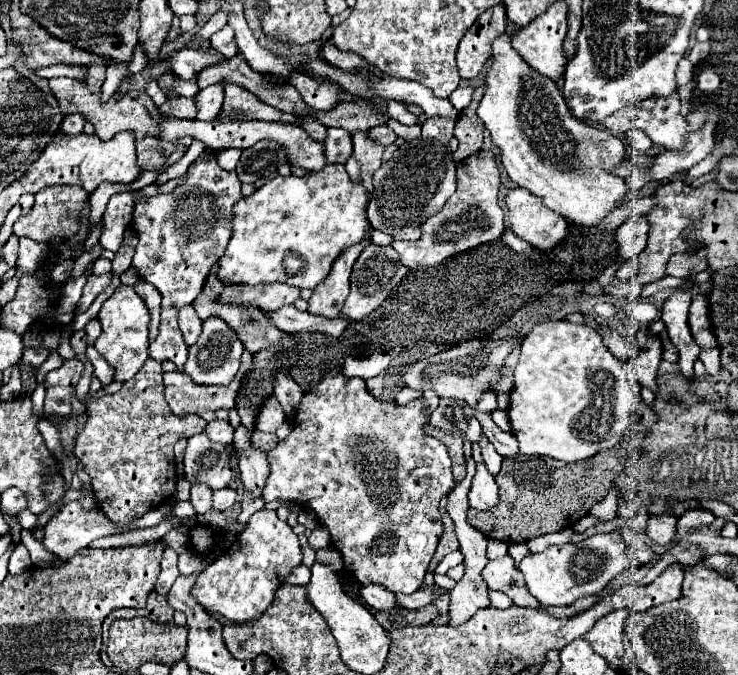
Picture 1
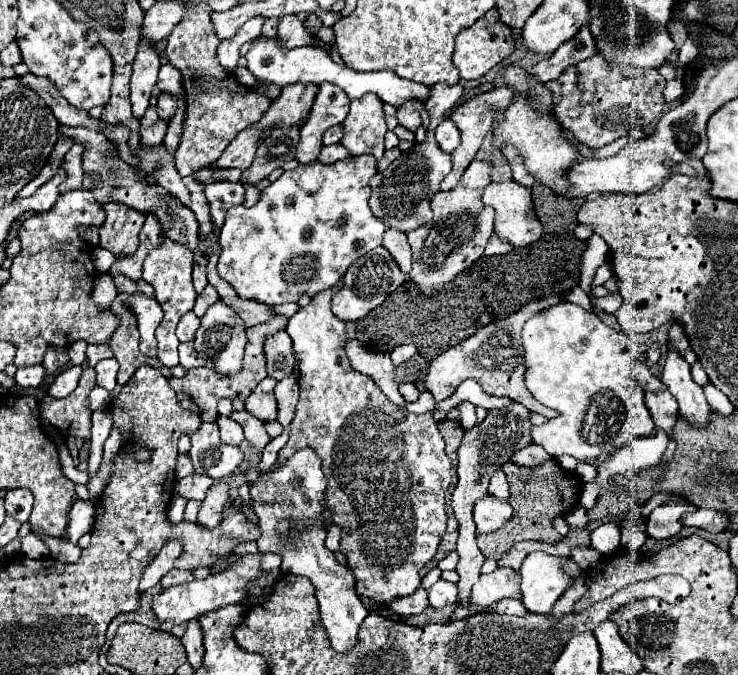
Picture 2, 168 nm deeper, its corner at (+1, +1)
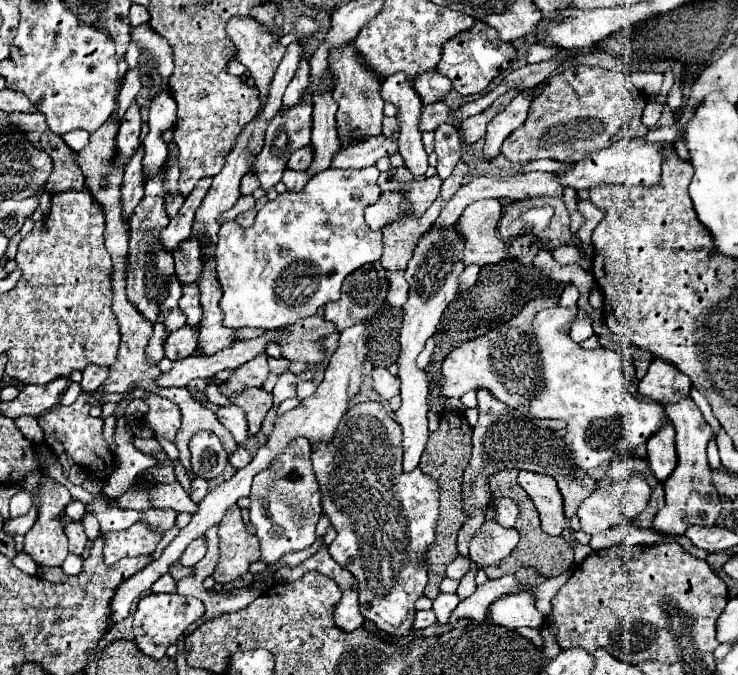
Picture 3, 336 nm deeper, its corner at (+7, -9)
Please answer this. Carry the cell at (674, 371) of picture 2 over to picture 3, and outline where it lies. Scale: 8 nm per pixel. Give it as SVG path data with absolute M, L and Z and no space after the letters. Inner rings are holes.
M689 395L681 397L675 403L663 403L663 409L677 433L675 435L677 467L669 475L667 483L663 483L665 507L655 515L651 529L663 535L683 535L689 525L713 525L721 511L719 495L711 483L711 473L707 463L707 445L713 437L713 431Z

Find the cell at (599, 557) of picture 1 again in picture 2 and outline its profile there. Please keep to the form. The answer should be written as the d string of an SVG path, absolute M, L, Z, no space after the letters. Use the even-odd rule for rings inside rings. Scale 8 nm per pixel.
M531 553L525 557L521 567L521 603L527 611L547 615L551 605L571 585L569 575L561 571L559 563L561 557L545 553Z

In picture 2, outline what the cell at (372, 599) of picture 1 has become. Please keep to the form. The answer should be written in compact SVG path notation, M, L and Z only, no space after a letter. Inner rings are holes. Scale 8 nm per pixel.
M419 587L413 595L401 597L401 601L397 599L397 601L393 601L389 605L389 609L395 611L395 613L399 613L399 615L419 615L427 607L429 607L429 597L427 597L427 591L423 587Z

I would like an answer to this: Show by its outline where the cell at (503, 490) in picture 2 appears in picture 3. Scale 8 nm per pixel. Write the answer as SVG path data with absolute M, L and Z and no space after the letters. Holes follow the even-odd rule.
M507 497L495 499L493 509L495 509L495 521L499 521L503 527L513 527L515 525L517 505L511 499L507 499Z

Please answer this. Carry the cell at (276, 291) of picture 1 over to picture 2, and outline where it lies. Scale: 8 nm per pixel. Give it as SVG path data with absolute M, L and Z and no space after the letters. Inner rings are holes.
M207 285L207 287L197 295L197 301L195 301L193 313L195 313L197 317L203 317L205 311L207 311L215 301L219 301L219 295L217 295L217 291L213 289L213 285Z

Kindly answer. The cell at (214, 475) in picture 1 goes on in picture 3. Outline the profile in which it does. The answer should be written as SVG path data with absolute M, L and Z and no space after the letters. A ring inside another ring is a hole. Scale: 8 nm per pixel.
M199 431L193 435L191 443L191 471L203 479L215 479L223 473L227 465L227 453L221 441L211 431Z

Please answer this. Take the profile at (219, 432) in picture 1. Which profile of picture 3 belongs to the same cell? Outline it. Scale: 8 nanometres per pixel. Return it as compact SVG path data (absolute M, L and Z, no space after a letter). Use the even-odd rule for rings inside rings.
M243 447L235 449L235 451L229 455L229 463L231 463L235 469L245 467L249 461L251 461L251 455L249 455L249 451L247 451L247 449L243 449Z

